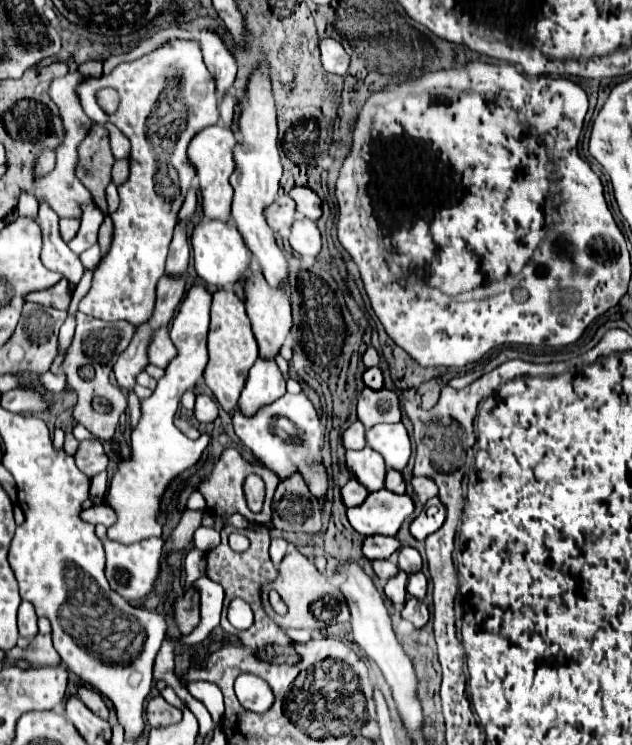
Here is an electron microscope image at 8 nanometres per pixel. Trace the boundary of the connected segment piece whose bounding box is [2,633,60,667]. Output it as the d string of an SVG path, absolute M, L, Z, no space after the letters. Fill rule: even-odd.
M40 633L30 641L30 645L26 649L14 647L14 649L6 651L6 659L2 661L2 665L10 667L18 659L26 659L32 665L58 665L58 661L60 661L60 657L52 645L52 637L40 635Z

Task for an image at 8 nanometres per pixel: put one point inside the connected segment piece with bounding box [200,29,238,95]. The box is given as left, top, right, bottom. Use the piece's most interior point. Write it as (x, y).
(220, 62)

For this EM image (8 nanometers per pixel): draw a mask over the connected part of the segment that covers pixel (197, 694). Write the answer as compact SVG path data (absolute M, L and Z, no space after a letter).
M194 681L188 685L188 691L194 699L204 703L204 707L210 711L214 723L220 725L222 715L224 715L224 697L222 697L222 691L218 689L218 685L214 685L210 681Z

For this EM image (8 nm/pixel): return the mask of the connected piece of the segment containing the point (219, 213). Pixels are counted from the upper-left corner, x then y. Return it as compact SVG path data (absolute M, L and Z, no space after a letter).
M210 125L202 131L198 131L190 145L188 145L188 161L192 163L198 179L200 179L200 193L202 193L202 211L206 219L230 219L230 201L232 201L232 189L230 189L230 173L234 169L232 161L232 149L236 145L234 133L224 125Z

